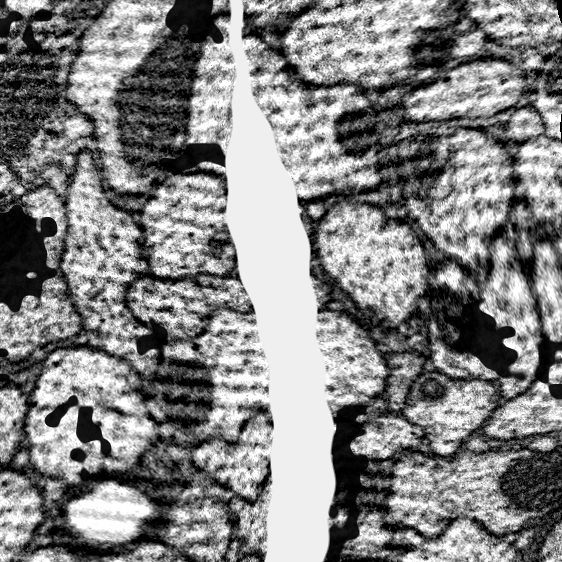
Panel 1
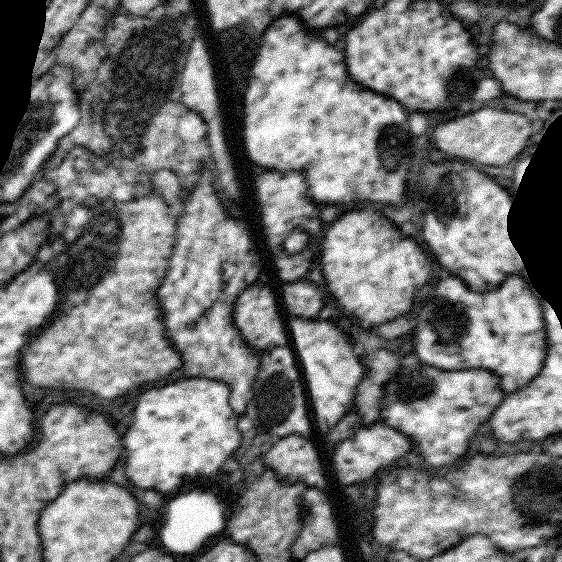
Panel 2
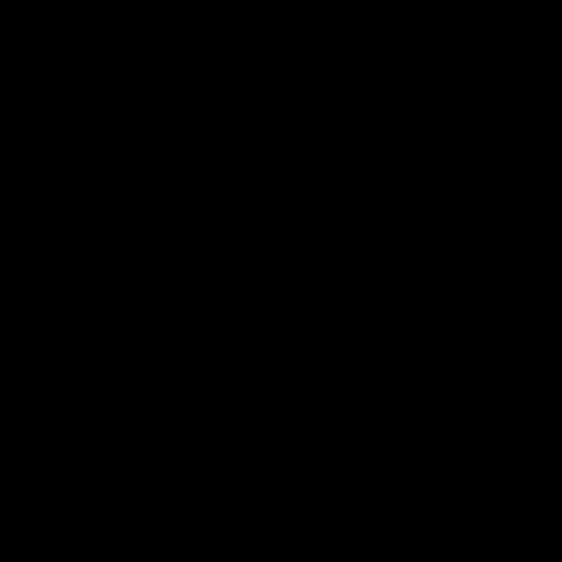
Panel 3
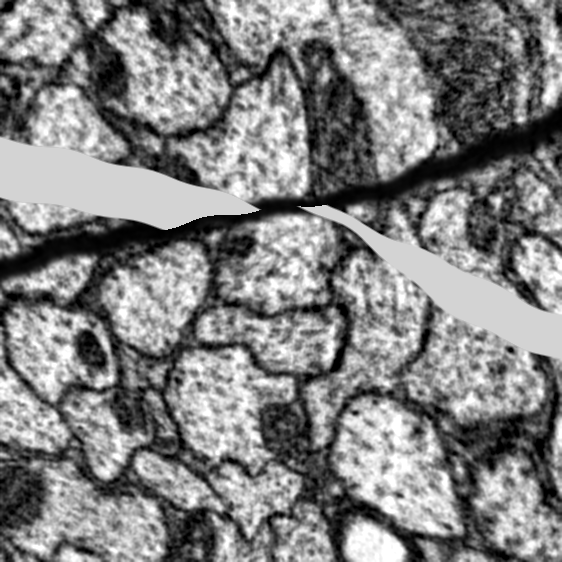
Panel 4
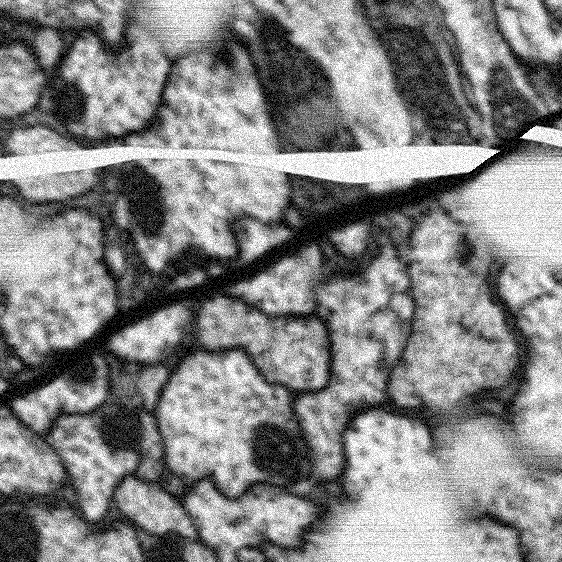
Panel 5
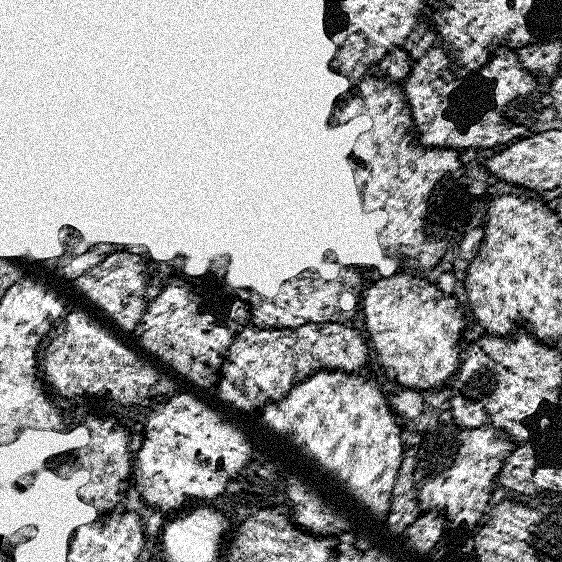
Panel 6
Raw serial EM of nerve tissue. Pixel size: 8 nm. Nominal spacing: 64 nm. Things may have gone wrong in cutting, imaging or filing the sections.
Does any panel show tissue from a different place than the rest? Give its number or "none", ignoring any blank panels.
none

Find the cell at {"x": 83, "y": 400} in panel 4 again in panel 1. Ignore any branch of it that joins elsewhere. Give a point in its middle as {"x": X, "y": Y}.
{"x": 449, "y": 409}

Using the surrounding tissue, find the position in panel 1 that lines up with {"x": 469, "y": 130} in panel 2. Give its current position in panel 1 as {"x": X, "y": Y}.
{"x": 450, "y": 96}

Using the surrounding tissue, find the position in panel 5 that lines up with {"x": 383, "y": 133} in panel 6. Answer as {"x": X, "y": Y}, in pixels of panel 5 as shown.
{"x": 193, "y": 111}

